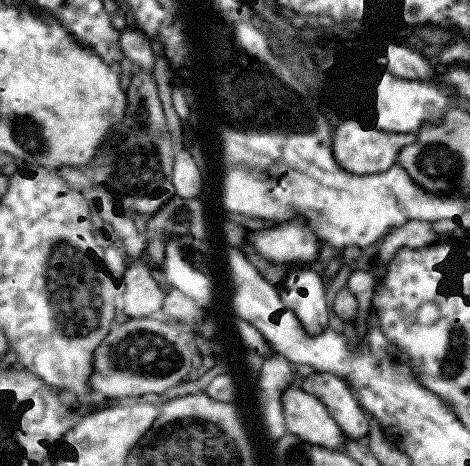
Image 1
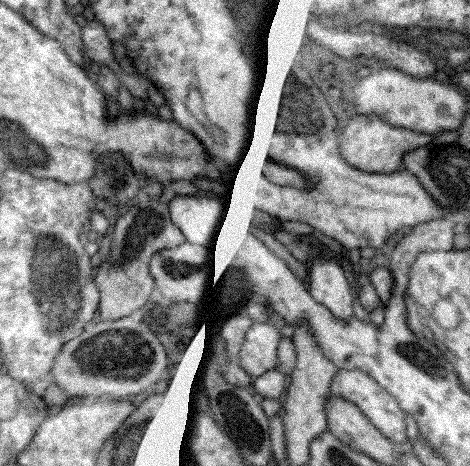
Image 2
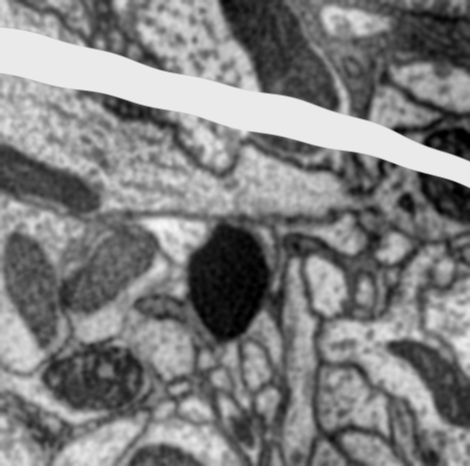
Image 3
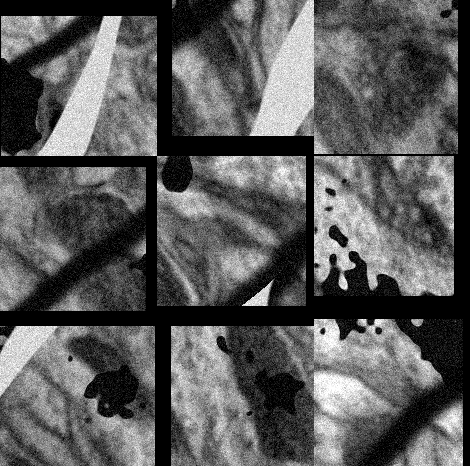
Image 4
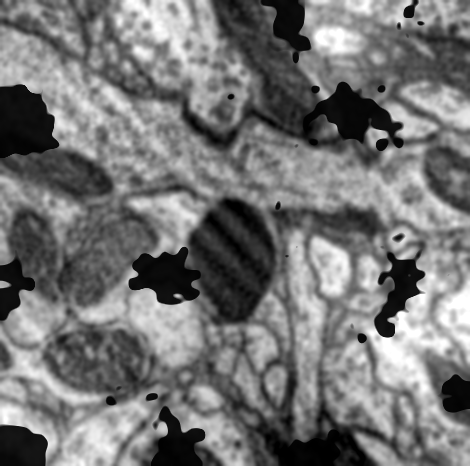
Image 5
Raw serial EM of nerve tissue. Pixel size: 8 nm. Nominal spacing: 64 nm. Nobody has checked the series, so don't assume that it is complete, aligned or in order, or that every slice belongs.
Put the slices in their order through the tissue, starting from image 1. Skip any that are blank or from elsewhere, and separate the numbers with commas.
1, 2, 4, 3, 5

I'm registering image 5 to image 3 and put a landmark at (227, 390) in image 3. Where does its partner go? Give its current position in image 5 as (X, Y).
(232, 373)

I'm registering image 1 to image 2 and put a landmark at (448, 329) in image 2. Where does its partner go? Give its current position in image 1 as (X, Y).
(428, 328)

